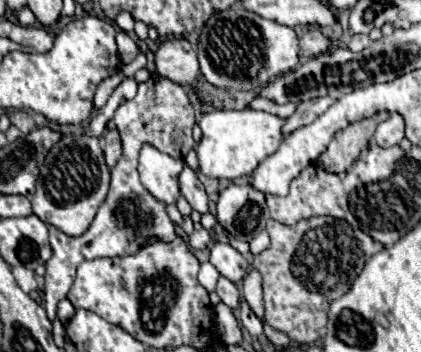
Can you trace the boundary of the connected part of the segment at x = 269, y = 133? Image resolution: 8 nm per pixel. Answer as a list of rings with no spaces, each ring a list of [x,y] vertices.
[[[252,108],[244,110],[212,110],[200,120],[202,140],[196,146],[200,170],[210,178],[240,178],[248,176],[264,158],[274,154],[284,136],[282,136],[284,118],[276,114],[258,112]]]

